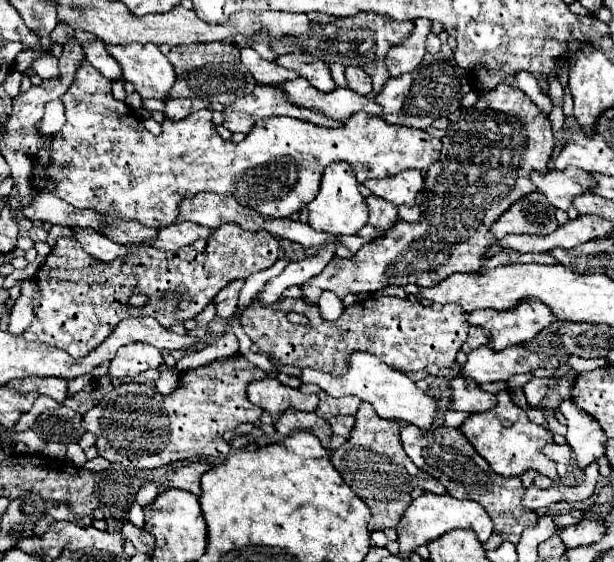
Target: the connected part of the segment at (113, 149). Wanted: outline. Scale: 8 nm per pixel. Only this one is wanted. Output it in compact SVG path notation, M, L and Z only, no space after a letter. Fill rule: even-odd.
M86 60L76 72L74 84L62 96L62 102L66 108L66 124L52 140L48 166L48 178L56 182L56 188L52 192L76 208L108 212L110 204L114 204L114 214L118 214L120 218L134 218L154 228L174 222L180 212L180 200L198 192L232 196L242 206L254 208L266 216L286 218L292 212L302 210L316 196L320 174L332 162L348 162L354 170L354 176L362 184L368 178L394 176L406 168L426 172L428 166L440 158L442 148L440 140L430 138L426 130L389 124L379 116L363 111L349 117L338 128L322 128L294 118L266 118L262 122L256 122L242 142L232 142L222 140L216 134L212 111L202 109L176 122L164 120L162 134L154 136L144 128L142 120L134 116L134 112L124 102L118 102L112 96L112 82L108 78L102 78L102 74L98 74L98 70L94 70Z

